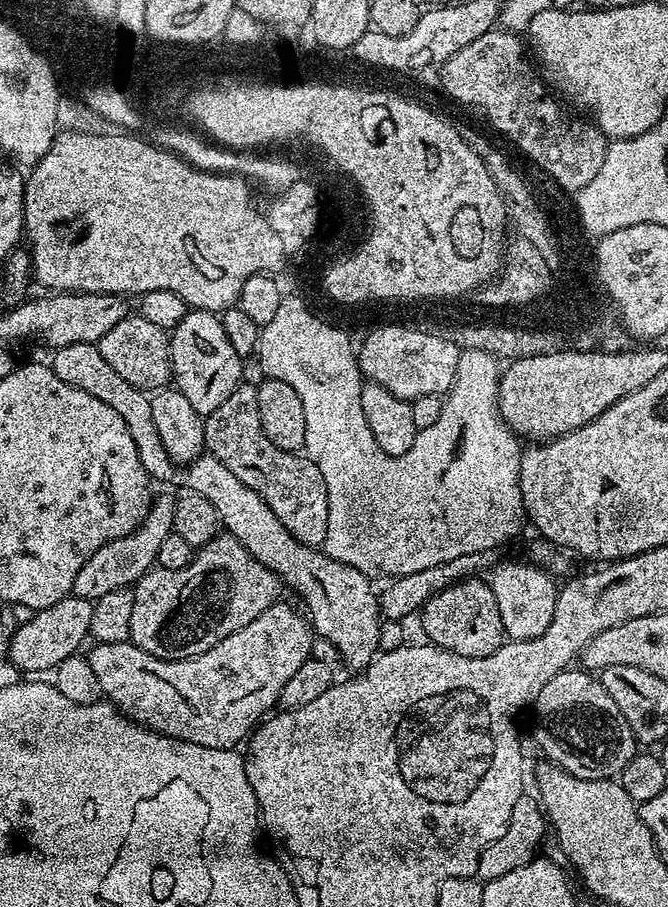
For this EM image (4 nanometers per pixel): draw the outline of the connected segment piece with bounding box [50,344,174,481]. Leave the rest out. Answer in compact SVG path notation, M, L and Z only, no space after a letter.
M71 344L70 346L55 349L51 355L50 366L54 370L54 374L58 378L62 378L62 382L66 382L66 386L86 390L86 394L91 394L94 398L106 402L106 406L110 406L110 410L114 410L118 413L118 418L122 418L122 422L126 422L126 430L130 430L130 438L134 438L138 458L142 461L142 466L149 478L153 481L170 479L172 471L174 471L174 465L171 458L166 454L166 446L162 446L162 438L158 438L158 426L154 426L154 414L152 413L152 402L149 393L145 389L136 388L130 382L126 382L126 378L121 378L110 366L110 362L106 362L106 358L102 358L97 345Z

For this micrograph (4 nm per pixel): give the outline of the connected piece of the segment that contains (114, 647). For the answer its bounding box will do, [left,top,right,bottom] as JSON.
[90,604,314,749]

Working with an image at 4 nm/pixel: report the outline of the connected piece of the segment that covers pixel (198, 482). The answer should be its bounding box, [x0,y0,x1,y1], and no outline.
[184,454,382,670]

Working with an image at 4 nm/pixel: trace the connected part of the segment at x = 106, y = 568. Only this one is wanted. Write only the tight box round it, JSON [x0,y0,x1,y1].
[71,495,176,602]

